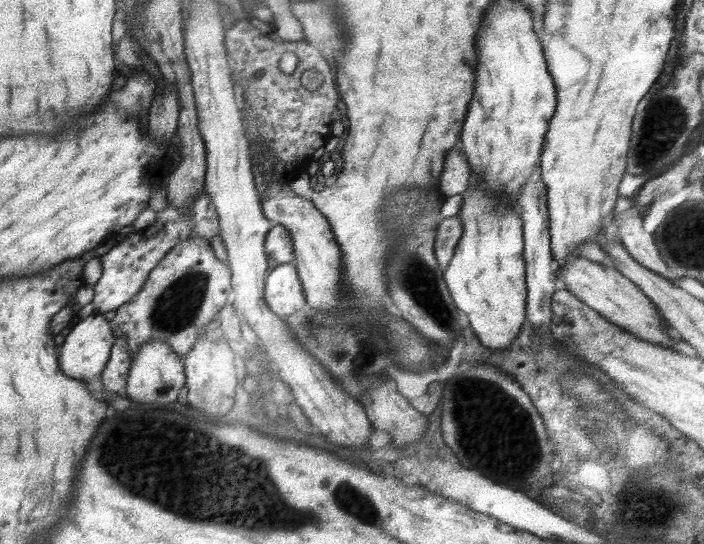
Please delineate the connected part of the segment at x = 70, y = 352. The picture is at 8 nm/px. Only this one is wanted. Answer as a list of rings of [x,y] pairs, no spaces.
[[[94,312],[80,320],[65,340],[60,354],[61,371],[76,380],[89,382],[92,376],[100,374],[108,366],[113,345],[116,343],[116,335],[113,332],[112,321],[108,321],[102,313]]]

